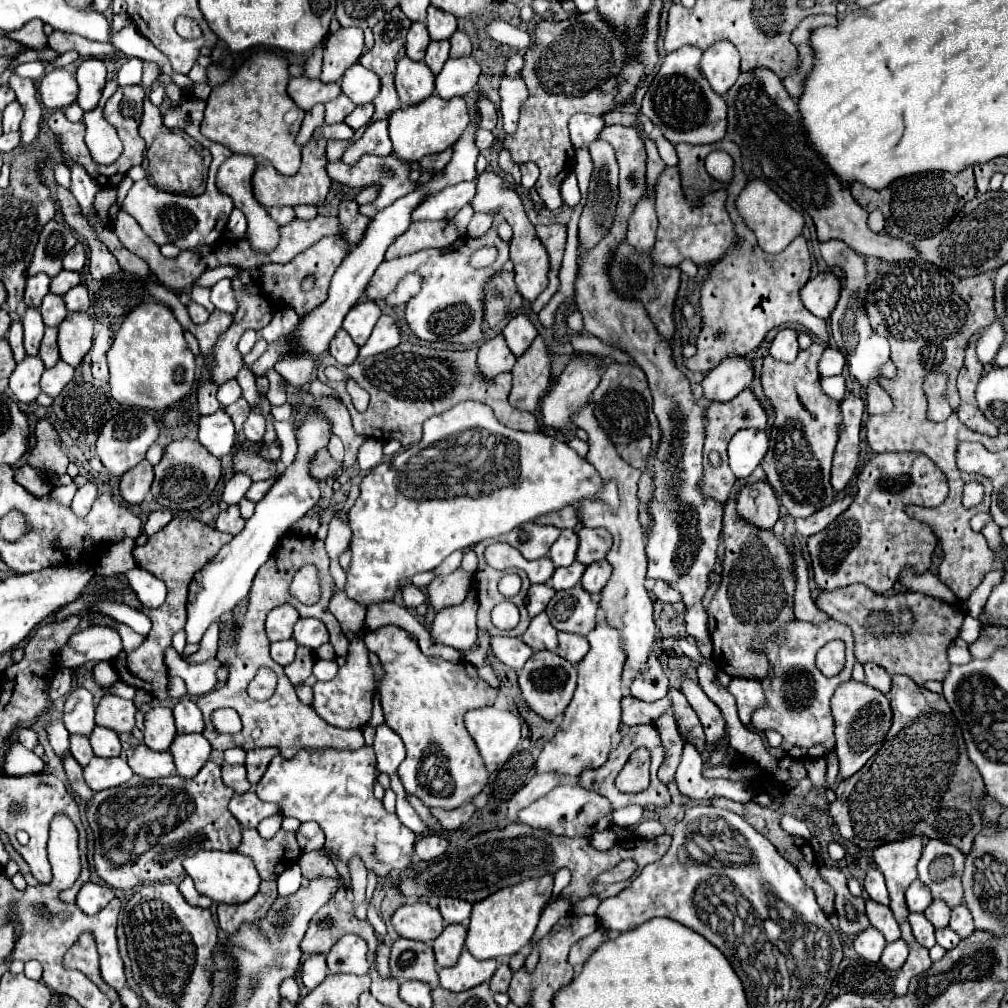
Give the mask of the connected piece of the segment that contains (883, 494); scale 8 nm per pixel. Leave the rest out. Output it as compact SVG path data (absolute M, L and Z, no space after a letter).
M876 453L858 475L858 491L850 507L834 519L822 533L816 533L808 539L808 551L812 557L814 581L820 589L846 587L850 583L862 583L874 593L886 593L894 587L898 573L904 567L914 567L918 573L924 573L930 567L930 557L938 545L938 537L930 525L916 521L904 513L904 505L936 507L948 497L946 475L922 453Z

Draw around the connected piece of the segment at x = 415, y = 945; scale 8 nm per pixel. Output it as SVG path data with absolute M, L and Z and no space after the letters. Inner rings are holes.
M396 939L390 955L390 971L396 979L416 979L424 981L430 987L438 985L436 959L432 945L412 939Z

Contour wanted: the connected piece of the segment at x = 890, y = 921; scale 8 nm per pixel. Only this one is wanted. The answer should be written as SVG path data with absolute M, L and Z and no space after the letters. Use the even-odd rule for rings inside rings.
M866 897L866 915L868 915L872 927L876 927L886 937L886 941L900 939L900 929L898 929L894 915L890 913L890 907L880 905Z

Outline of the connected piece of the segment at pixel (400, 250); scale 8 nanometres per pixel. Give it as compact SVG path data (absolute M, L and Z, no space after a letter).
M420 221L412 223L406 233L398 235L386 251L386 259L404 257L428 247L448 247L456 241L456 227L450 221Z

